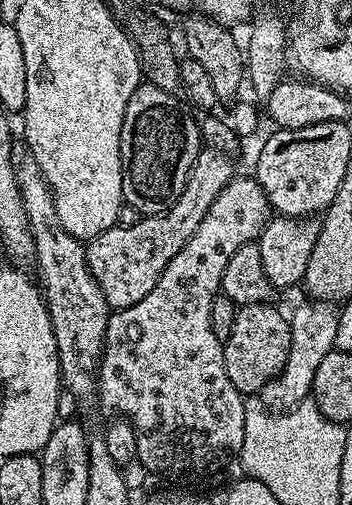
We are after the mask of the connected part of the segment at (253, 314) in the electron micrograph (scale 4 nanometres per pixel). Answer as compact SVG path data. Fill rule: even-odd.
M269 302L247 304L238 309L231 334L223 343L223 364L227 368L227 380L235 384L242 396L256 395L265 385L277 377L287 364L287 352L291 346L291 328L288 317ZM253 394L253 395L249 395Z

